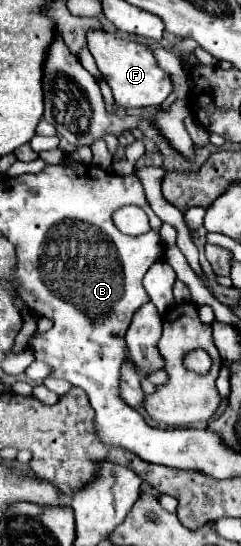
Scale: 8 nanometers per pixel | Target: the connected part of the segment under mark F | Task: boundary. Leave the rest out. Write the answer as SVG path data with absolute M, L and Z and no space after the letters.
M102 28L100 30L88 30L86 38L88 38L88 50L94 56L98 70L102 72L102 76L106 78L106 82L112 88L116 106L122 106L122 108L160 106L170 96L170 92L174 90L170 74L158 66L154 52L146 44L118 38L116 34L110 34Z

